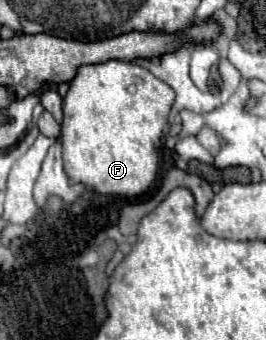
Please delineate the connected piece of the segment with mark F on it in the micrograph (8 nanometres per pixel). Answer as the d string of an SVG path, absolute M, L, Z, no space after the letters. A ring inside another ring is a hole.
M183 44L165 52L161 64L151 64L149 60L137 62L141 66L121 60L81 66L63 100L65 174L71 184L81 182L91 194L121 198L145 194L157 176L161 136L171 106L175 112L211 112L225 102L221 94L201 92L193 84L189 78L189 50Z

